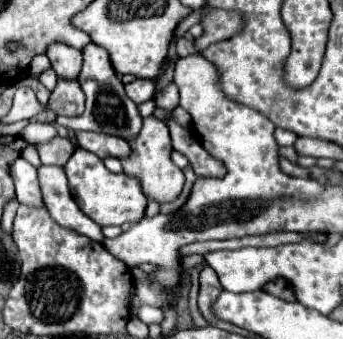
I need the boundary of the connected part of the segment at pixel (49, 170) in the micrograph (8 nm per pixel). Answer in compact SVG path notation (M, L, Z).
M41 165L37 171L39 171L39 183L41 183L43 199L45 199L45 205L51 213L51 217L61 227L79 231L81 235L103 243L105 237L101 233L101 227L97 223L93 223L89 217L85 217L79 211L77 203L73 201L65 171L59 165Z

